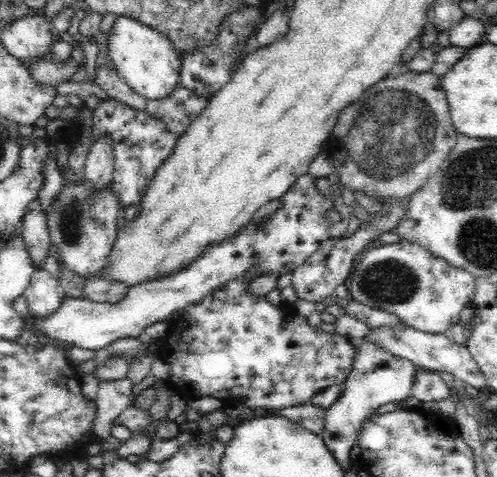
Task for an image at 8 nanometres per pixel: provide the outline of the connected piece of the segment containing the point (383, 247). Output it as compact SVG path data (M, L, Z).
M401 241L396 244L379 243L375 249L362 253L346 279L346 285L349 298L393 314L399 322L418 330L442 334L460 322L464 308L472 306L476 280L472 273L435 258L416 243Z

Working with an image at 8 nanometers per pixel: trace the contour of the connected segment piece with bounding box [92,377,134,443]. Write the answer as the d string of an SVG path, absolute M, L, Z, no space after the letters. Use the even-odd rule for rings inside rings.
M126 377L123 379L118 380L109 380L104 382L99 382L98 384L98 390L97 390L97 397L95 400L95 415L92 419L92 430L93 434L97 436L97 441L100 441L101 443L106 440L107 437L110 436L111 428L113 427L111 424L113 423L113 420L130 404L130 400L128 400L128 397L132 393L132 387L134 384L132 384L132 380L130 378Z

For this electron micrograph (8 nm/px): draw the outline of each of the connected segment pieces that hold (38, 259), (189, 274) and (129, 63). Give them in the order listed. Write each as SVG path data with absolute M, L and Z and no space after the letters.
M32 202L28 214L24 216L20 235L23 238L28 258L35 271L47 268L48 252L51 252L52 241L48 232L47 217L41 211L39 202Z
M309 172L300 175L292 186L281 196L282 206L274 213L267 215L260 223L246 225L237 230L233 235L224 237L221 241L210 243L188 266L184 266L178 272L168 273L167 275L158 275L151 279L146 279L140 283L129 286L125 293L117 300L112 302L94 302L88 299L72 299L66 304L62 304L50 318L46 320L34 320L34 333L48 336L51 339L62 339L68 343L68 347L77 346L86 348L86 350L100 350L106 348L108 344L120 340L120 338L142 337L142 332L148 326L158 322L168 320L172 314L183 314L200 304L203 298L212 293L212 290L224 288L232 280L242 280L242 278L258 278L260 276L284 276L284 274L294 273L300 269L311 258L316 250L324 242L335 237L335 232L339 228L328 216L334 212L334 202L330 198L324 198L324 194L316 188L316 176Z
M118 16L107 36L108 59L120 78L140 96L161 99L179 84L181 62L168 39L138 20Z

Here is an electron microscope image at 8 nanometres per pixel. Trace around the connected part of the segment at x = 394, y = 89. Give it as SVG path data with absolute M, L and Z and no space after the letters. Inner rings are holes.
M431 71L397 72L368 87L358 102L362 102L362 108L352 120L350 132L342 138L342 150L370 180L354 184L354 178L342 178L340 160L334 158L331 158L332 172L340 178L342 186L354 192L373 196L383 204L400 204L436 174L457 141L441 79Z

